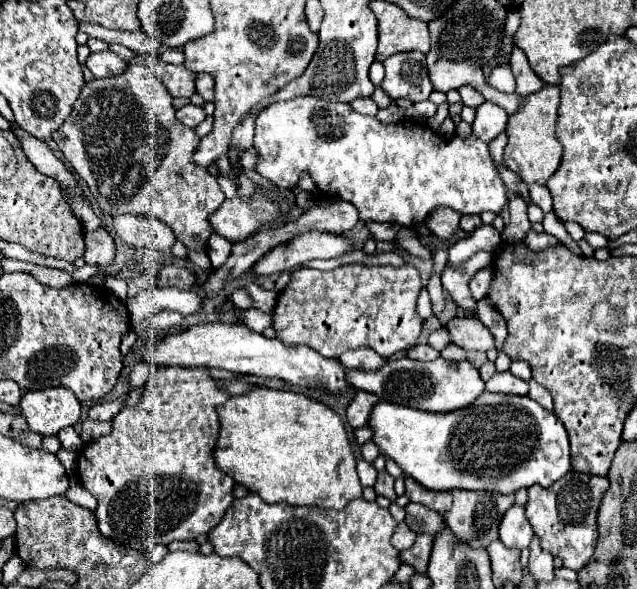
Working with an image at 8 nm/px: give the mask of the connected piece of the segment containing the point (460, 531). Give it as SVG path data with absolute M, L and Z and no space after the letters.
M456 489L452 491L454 505L448 513L444 513L444 523L456 533L456 537L462 537L474 547L488 547L494 539L498 539L498 525L502 515L514 505L514 495L500 495L500 493L478 493L478 491L466 491Z

